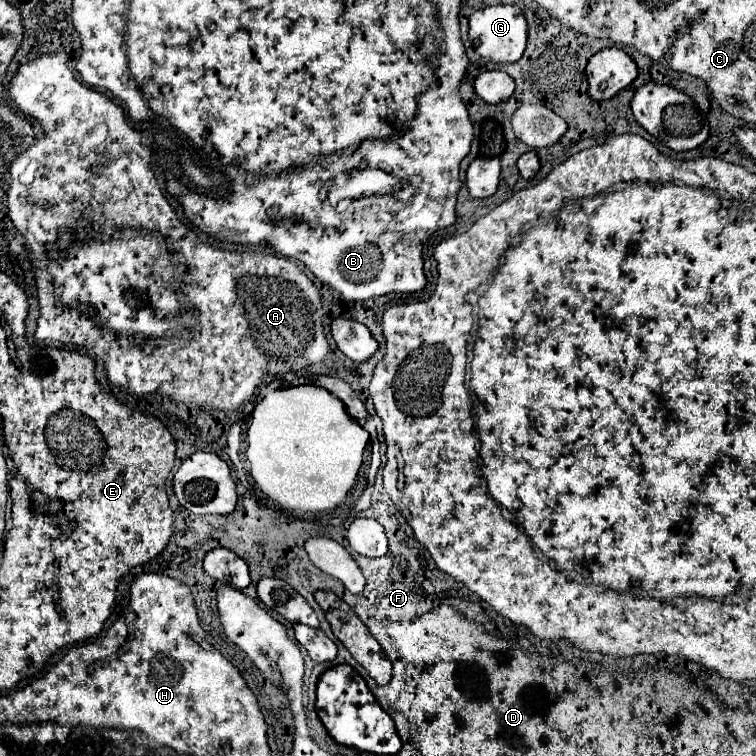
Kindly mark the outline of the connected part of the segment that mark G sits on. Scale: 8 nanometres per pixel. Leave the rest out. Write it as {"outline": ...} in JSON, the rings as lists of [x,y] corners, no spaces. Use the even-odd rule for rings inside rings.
{"outline":[[[499,4],[499,6],[487,6],[469,16],[469,36],[473,40],[473,46],[481,58],[493,60],[493,62],[517,62],[527,44],[527,20],[519,6],[513,4]]]}

